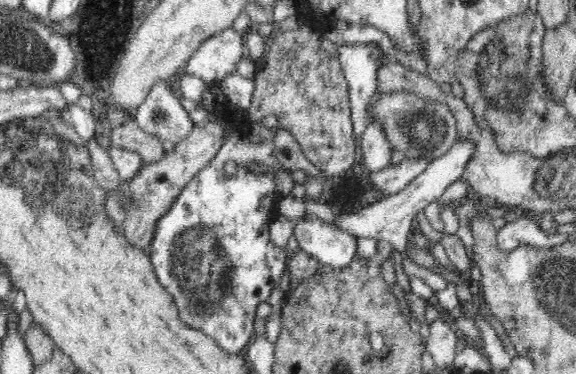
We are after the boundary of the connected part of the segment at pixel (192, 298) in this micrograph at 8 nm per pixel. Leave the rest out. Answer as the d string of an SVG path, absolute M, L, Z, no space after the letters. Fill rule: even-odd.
M201 94L197 101L186 104L188 108L204 110L205 118L209 118L205 123L208 126L221 126L221 148L213 160L191 178L172 208L157 221L156 236L145 252L153 263L161 286L173 296L178 310L181 310L181 318L213 338L222 349L232 354L244 354L254 333L257 307L267 302L271 291L279 287L292 251L278 247L269 234L270 224L277 215L281 215L281 200L284 197L277 196L275 176L279 170L286 169L277 161L277 146L273 145L272 140L261 142L261 137L253 138L253 128L257 129L258 122L245 118L245 109L233 105L227 98L209 102L205 94ZM249 163L263 163L271 169L267 174L255 174L248 170Z

